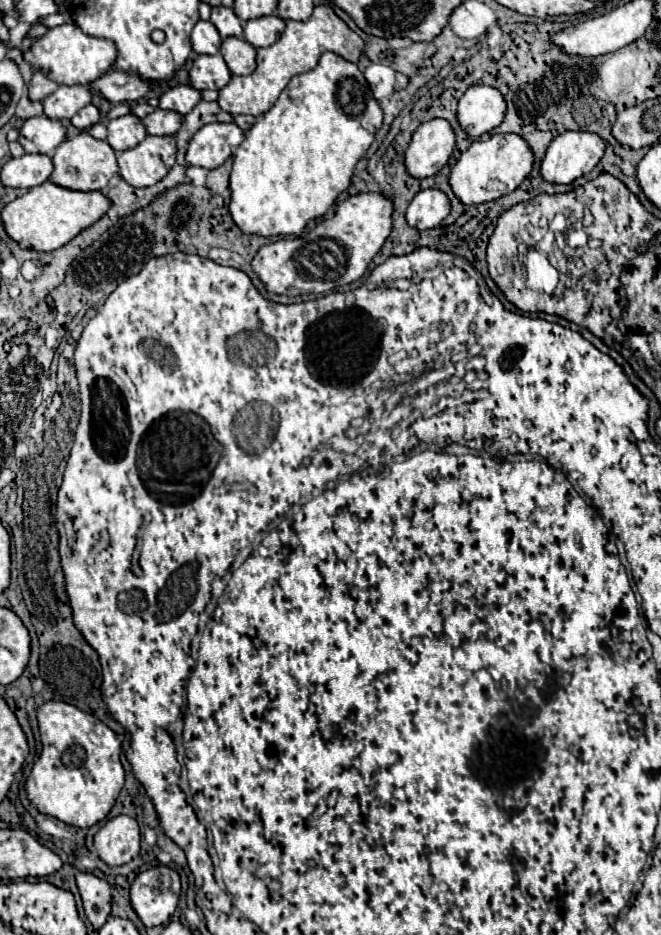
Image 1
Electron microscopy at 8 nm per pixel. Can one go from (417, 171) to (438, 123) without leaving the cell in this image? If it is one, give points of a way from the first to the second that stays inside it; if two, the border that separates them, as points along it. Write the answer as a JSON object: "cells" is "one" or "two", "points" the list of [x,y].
{"cells":"one","points":[[431,143]]}

